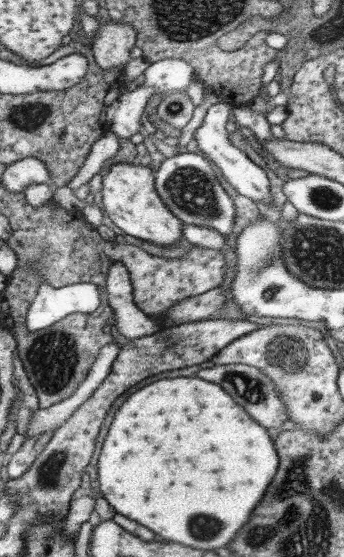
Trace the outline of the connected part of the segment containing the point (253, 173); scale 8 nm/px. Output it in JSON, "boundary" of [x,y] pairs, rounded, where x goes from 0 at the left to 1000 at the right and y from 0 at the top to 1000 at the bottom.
{"boundary":[[[645,181],[631,189],[613,189],[613,196],[602,196],[602,206],[590,214],[590,224],[567,235],[561,248],[570,253],[573,266],[608,289],[637,302],[648,320],[712,355],[727,355],[750,368],[759,364],[794,364],[788,357],[788,329],[782,318],[770,311],[770,303],[759,303],[747,293],[735,293],[718,275],[706,275],[701,268],[672,260],[666,253],[666,233],[660,223],[666,215],[680,214],[674,206],[677,187]]]}

